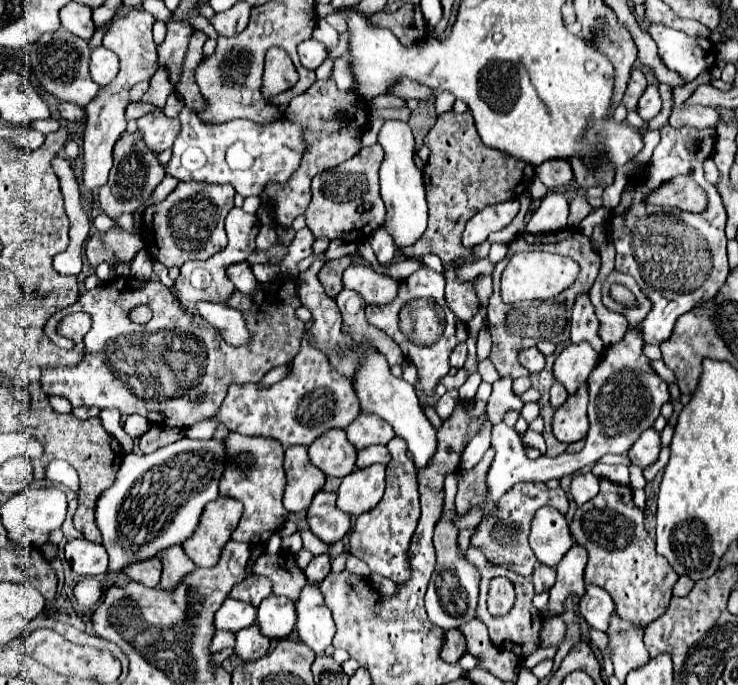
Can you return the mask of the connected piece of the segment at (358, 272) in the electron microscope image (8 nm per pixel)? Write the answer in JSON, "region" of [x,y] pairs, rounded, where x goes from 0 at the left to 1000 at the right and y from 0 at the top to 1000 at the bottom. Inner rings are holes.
{"region":[[[477,385],[472,394],[466,394],[463,415],[472,423],[485,426],[496,444],[526,444],[531,435],[537,435],[539,412],[523,400],[509,400],[501,388],[493,385]]]}

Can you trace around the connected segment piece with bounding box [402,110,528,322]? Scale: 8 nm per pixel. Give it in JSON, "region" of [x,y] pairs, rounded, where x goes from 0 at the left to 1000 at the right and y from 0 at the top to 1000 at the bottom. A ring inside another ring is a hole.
{"region":[[[615,161],[602,164],[588,187],[575,201],[575,210],[585,219],[580,239],[575,242],[575,272],[577,272],[577,292],[580,292],[580,333],[572,342],[572,347],[556,359],[553,365],[545,365],[550,377],[569,377],[575,371],[591,371],[604,397],[604,441],[610,453],[623,464],[626,470],[637,470],[642,458],[648,455],[648,435],[642,426],[642,412],[621,412],[618,406],[618,388],[612,388],[612,380],[618,377],[637,377],[640,365],[629,365],[623,359],[623,342],[629,339],[631,324],[650,309],[659,301],[667,301],[672,295],[686,295],[702,286],[705,272],[710,269],[710,251],[715,245],[713,236],[705,236],[678,219],[661,216],[653,210],[642,172],[637,164],[618,166]]]}

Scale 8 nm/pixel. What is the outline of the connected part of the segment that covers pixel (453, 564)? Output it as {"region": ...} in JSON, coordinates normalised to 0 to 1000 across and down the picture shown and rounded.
{"region":[[[599,750],[591,765],[591,774],[588,774],[591,826],[588,826],[588,838],[583,844],[580,864],[577,864],[580,902],[599,920],[623,917],[629,908],[642,905],[645,888],[648,888],[650,835],[629,815],[629,809],[621,800],[621,774],[615,768],[618,756],[621,756],[621,750]]]}

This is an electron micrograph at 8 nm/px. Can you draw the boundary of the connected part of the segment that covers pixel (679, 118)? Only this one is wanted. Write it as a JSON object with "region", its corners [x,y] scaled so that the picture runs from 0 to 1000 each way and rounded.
{"region":[[[924,155],[913,158],[908,169],[911,187],[938,184],[938,187],[970,187],[976,181],[976,166],[959,155]]]}

